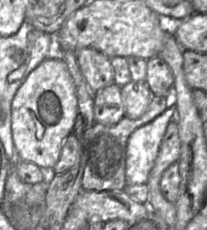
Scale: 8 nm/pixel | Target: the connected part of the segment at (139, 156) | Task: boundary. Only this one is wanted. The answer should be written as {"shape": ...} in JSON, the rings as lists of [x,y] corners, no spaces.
{"shape":[[[172,97],[170,104],[166,110],[157,116],[151,122],[137,128],[129,136],[126,152],[125,152],[125,178],[127,185],[146,184],[148,181],[149,173],[154,166],[157,158],[161,141],[166,132],[168,124],[176,119],[176,108],[172,103]]]}

